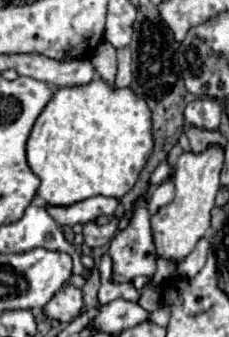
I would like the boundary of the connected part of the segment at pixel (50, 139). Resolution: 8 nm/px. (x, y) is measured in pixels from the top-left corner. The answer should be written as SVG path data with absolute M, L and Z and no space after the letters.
M99 79L91 81L91 85L85 87L57 89L55 97L47 103L41 117L37 117L27 141L27 163L31 171L41 179L37 195L45 199L47 205L57 207L69 207L93 195L117 195L117 199L121 199L139 181L139 175L151 155L153 137L147 103L131 89L111 89Z

